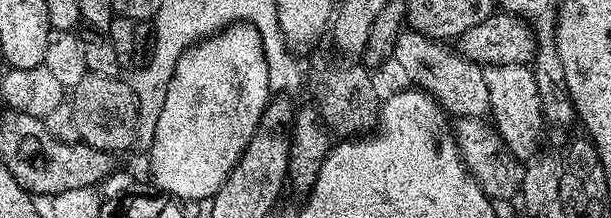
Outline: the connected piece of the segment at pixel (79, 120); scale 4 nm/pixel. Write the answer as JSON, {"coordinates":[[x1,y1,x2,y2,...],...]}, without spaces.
{"coordinates":[[87,72,72,90,68,104,76,115,76,131,85,145,115,151,135,144,138,135,138,100,133,84,118,77]]}

